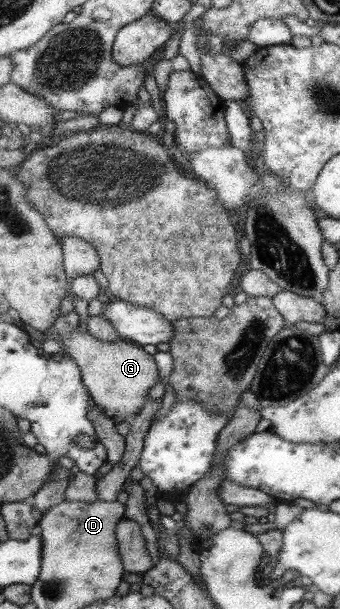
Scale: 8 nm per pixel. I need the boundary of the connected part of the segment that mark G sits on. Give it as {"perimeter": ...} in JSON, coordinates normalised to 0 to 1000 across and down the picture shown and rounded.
{"perimeter":[[[156,534],[141,535],[126,550],[132,557],[153,553],[182,563],[194,581],[235,603],[241,629],[271,657],[341,696],[394,688],[400,677],[412,677],[412,670],[438,654],[441,637],[465,629],[465,603],[453,585],[429,580],[418,568],[394,562],[356,555],[312,562],[271,552],[259,542],[244,544],[232,534],[194,550],[171,548]]]}

